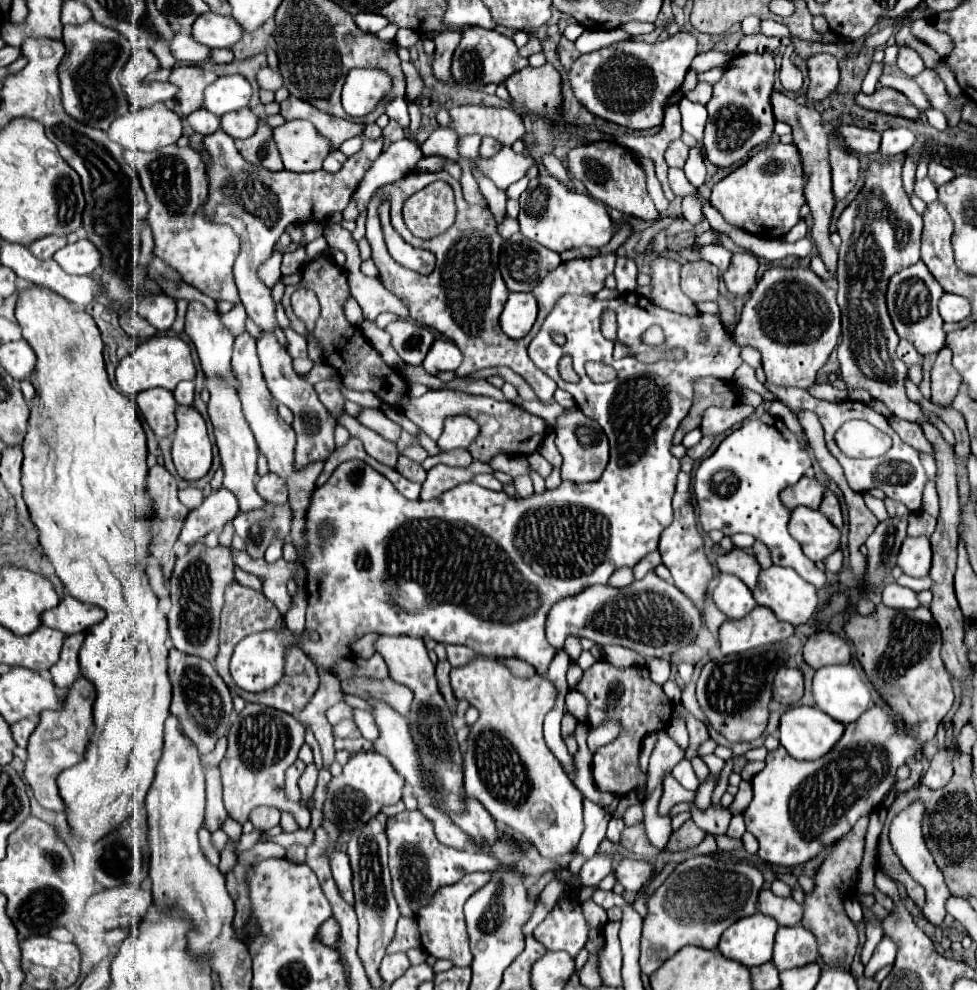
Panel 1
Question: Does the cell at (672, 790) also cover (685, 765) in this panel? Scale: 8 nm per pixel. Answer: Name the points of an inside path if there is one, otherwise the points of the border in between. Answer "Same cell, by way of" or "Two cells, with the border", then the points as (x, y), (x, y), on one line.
Two cells, with the border (671, 770), (673, 776), (677, 779), (677, 782), (680, 782), (687, 790), (696, 791)

